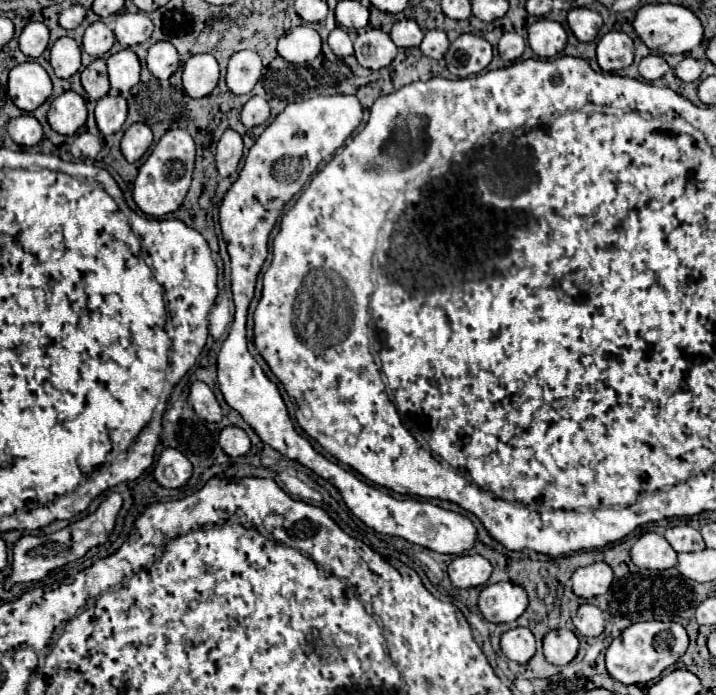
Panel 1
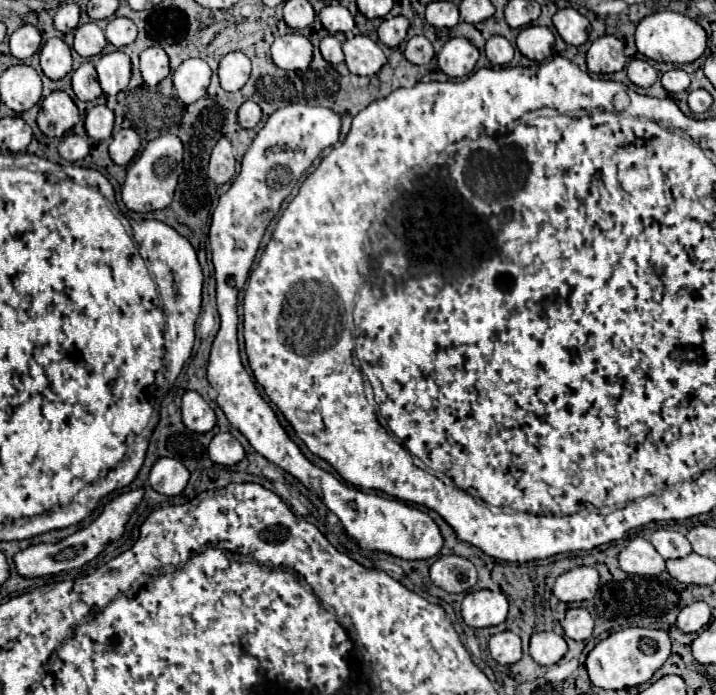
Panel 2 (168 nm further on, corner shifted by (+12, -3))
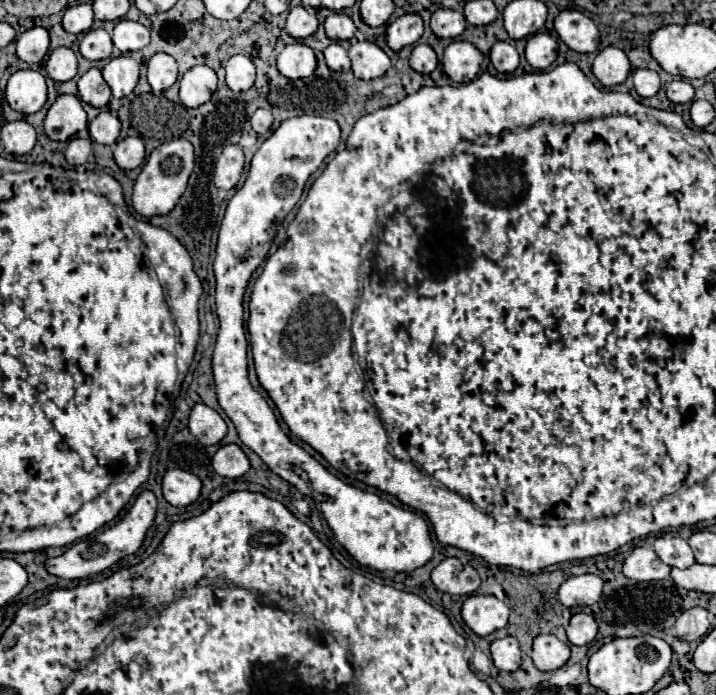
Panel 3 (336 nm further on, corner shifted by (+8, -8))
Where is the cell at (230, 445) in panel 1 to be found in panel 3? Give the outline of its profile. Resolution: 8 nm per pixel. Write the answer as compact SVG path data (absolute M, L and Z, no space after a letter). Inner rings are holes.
M226 444L214 454L212 466L214 466L216 474L220 474L224 478L240 478L250 470L250 460L246 458L246 454L242 452L240 446Z

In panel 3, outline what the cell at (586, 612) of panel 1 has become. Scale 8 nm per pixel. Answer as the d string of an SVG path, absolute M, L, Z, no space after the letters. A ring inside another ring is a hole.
M578 612L570 618L570 624L566 628L566 634L568 640L574 644L574 646L586 646L594 640L598 632L598 626L596 626L596 620L590 616L590 614L584 614L584 612Z

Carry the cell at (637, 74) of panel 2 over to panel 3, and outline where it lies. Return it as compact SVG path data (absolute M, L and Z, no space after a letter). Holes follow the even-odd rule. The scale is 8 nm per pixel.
M646 68L636 70L634 72L634 88L636 88L638 96L650 98L650 96L654 96L660 90L660 78L652 70L646 70Z

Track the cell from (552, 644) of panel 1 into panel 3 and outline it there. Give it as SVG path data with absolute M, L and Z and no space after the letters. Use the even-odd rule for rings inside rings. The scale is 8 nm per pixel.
M536 636L534 638L534 650L532 650L532 660L534 666L542 672L552 672L564 666L570 658L570 648L568 644L560 642L556 636Z

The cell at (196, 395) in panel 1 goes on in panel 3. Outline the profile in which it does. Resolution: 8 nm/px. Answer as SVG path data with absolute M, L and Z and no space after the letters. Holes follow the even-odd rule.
M196 404L192 408L188 426L190 426L190 432L196 436L196 440L202 442L204 446L218 444L228 432L228 426L222 420L222 416L216 410L208 408L206 404Z

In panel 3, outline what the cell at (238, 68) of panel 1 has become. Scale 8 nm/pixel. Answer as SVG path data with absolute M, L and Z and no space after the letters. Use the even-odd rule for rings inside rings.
M238 54L232 56L226 64L226 84L234 92L248 90L256 80L256 66L250 58Z

